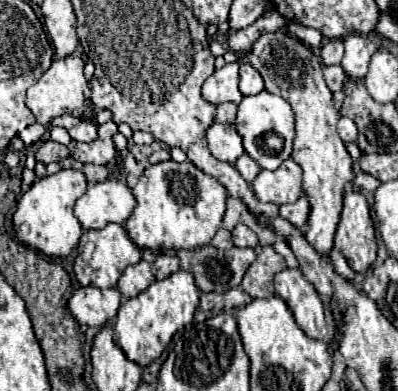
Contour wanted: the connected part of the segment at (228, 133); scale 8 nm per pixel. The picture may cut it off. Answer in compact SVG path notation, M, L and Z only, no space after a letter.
M214 122L208 128L208 132L206 132L206 140L208 140L210 152L218 160L224 160L224 162L234 164L244 154L242 136L236 132L236 126L234 124Z

